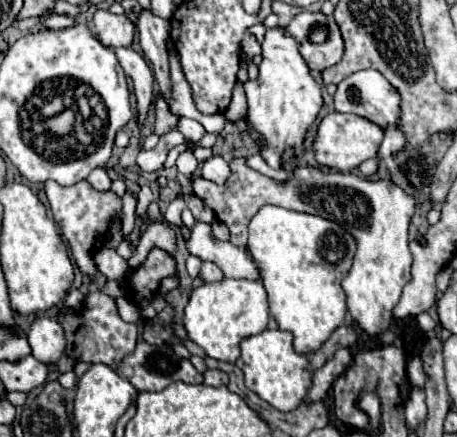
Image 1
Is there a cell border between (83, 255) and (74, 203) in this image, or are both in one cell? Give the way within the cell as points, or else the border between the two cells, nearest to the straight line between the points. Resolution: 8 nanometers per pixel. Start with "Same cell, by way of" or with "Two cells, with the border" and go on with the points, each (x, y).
Same cell, by way of (68, 229)

